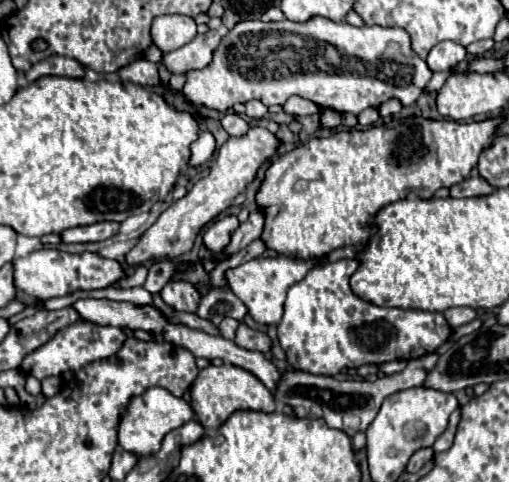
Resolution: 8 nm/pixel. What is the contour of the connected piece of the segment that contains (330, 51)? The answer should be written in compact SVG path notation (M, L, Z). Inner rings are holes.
M314 16L306 22L262 22L242 20L238 22L218 44L212 54L212 64L200 70L188 70L182 94L196 106L206 106L218 112L228 112L234 104L246 104L248 100L260 100L264 106L284 104L288 96L298 94L316 102L320 108L334 108L336 112L360 114L368 106L380 106L390 98L398 98L404 106L416 102L426 88L432 70L420 60L412 48L406 30L382 28L382 26L350 26L348 22L332 22L322 16Z

